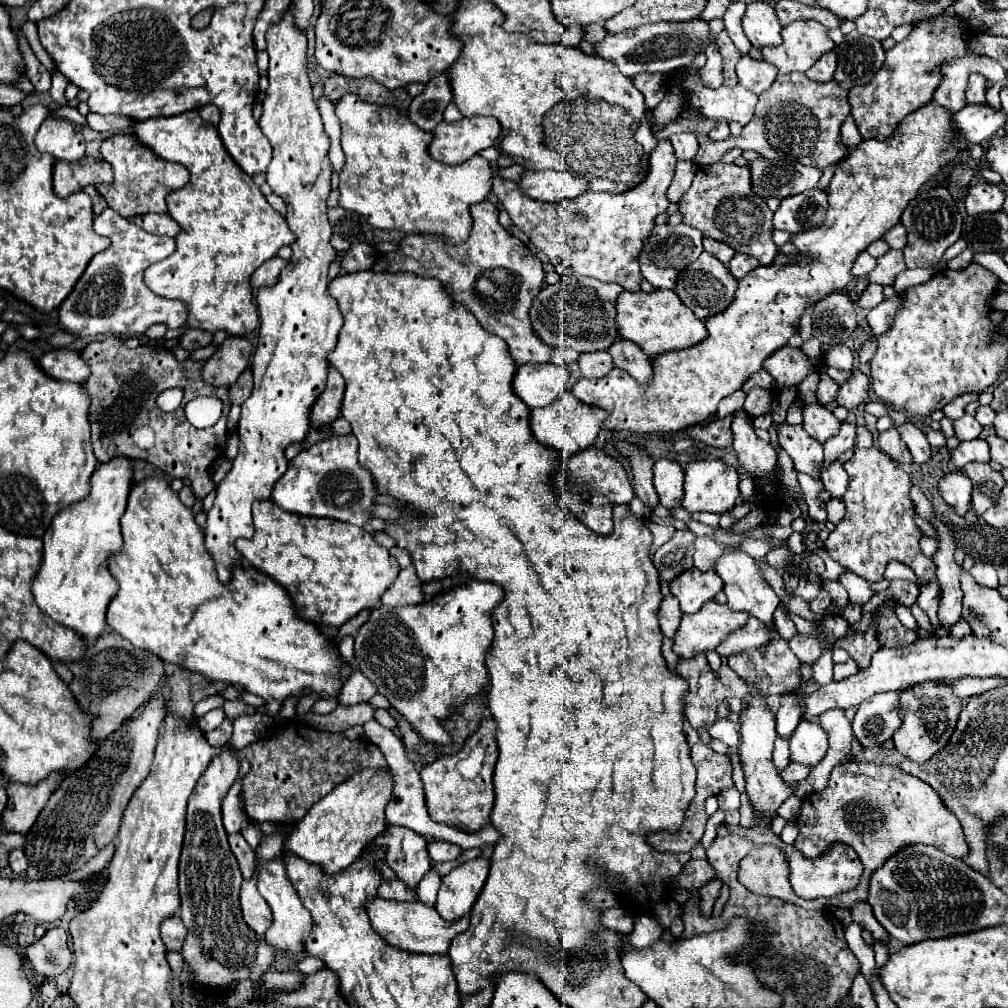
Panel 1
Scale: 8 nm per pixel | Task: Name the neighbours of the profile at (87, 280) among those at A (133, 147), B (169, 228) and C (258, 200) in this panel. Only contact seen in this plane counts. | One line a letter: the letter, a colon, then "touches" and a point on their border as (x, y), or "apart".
A: touches (119, 213)
B: touches (149, 231)
C: touches (164, 295)

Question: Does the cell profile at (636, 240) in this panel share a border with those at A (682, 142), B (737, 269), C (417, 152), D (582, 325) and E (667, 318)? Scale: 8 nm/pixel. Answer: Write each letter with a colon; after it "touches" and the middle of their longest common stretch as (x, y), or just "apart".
A: touches (673, 149)
B: apart
C: touches (492, 182)
D: touches (603, 281)
E: touches (632, 291)

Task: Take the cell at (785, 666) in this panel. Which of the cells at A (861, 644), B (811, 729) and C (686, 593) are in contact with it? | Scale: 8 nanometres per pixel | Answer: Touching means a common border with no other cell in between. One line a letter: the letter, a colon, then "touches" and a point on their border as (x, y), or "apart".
A: apart
B: apart
C: apart

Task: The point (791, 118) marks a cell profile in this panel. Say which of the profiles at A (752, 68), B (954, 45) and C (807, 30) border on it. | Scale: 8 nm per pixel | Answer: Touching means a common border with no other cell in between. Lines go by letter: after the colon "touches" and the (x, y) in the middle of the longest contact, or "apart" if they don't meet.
A: touches (770, 85)
B: touches (849, 103)
C: touches (791, 72)

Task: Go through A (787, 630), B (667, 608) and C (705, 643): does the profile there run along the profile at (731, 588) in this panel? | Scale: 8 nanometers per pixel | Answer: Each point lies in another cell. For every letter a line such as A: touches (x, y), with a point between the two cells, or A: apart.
A: touches (773, 613)
B: apart
C: touches (737, 610)

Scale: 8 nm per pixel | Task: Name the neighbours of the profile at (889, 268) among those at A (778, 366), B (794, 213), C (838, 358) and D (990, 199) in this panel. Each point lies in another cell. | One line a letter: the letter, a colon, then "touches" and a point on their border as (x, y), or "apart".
A: apart
B: apart
C: apart
D: apart

